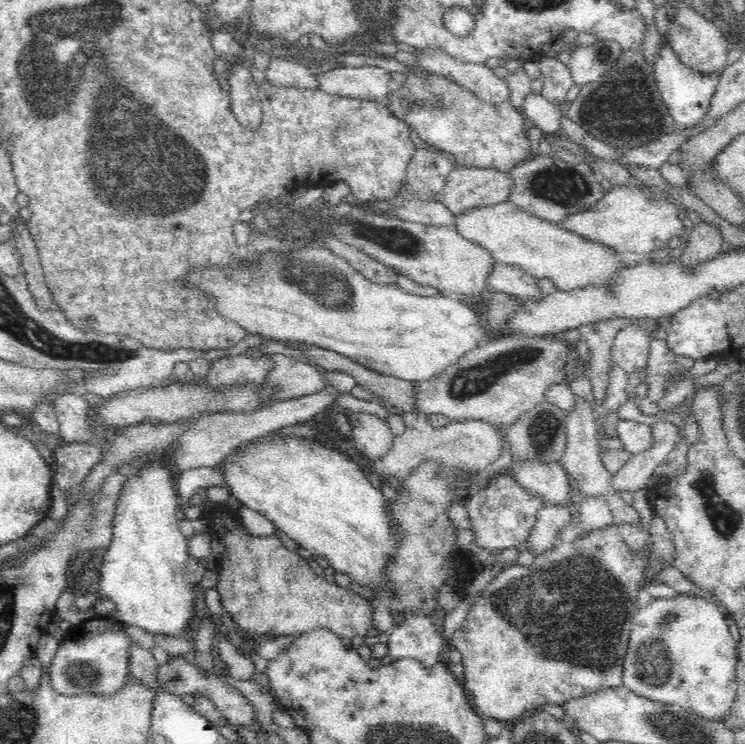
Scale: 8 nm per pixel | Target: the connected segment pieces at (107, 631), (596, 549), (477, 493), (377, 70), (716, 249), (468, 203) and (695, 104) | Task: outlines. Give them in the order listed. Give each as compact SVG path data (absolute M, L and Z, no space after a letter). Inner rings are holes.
M98 617L74 625L59 643L56 654L49 666L51 687L68 696L108 696L122 690L130 675L128 648L132 640L126 635L122 621Z
M636 490L633 498L635 499L635 503L632 504L632 507L634 507L640 515L642 531L648 535L644 548L639 553L632 553L627 542L620 536L620 531L617 527L618 523L615 523L612 524L612 526L590 531L590 534L585 534L573 540L571 543L568 542L554 546L554 548L546 552L546 554L536 556L530 566L512 564L510 567L505 567L487 584L477 599L470 604L470 609L465 621L450 638L449 648L455 658L462 661L465 667L464 674L460 674L458 678L462 685L464 685L464 690L467 692L467 696L470 698L474 710L480 716L496 718L507 726L508 722L511 723L512 720L522 717L524 713L533 713L543 708L545 702L554 702L554 704L560 705L561 703L568 702L568 700L572 700L572 698L580 698L580 696L584 696L584 694L592 694L592 692L596 692L596 690L623 686L624 658L629 646L633 618L639 608L636 602L638 602L640 584L642 584L642 578L644 578L644 568L648 566L648 558L650 558L650 552L653 551L649 528L651 520L655 515L654 506L652 506L648 499L647 490Z
M510 472L495 476L488 486L478 488L469 493L464 499L470 518L470 529L475 534L475 542L485 551L516 547L528 538L529 532L535 525L540 509L546 508L543 502L532 497Z
M338 65L326 73L316 74L318 88L325 93L350 98L382 101L390 94L390 71L380 66L350 67Z
M700 220L700 223L695 224L693 230L688 233L687 246L682 249L679 258L681 264L691 268L716 258L725 247L720 231L706 221Z
M457 166L448 174L448 182L436 200L444 203L456 216L480 208L508 201L512 194L512 177L498 169Z
M669 42L664 45L661 52L658 52L658 55L653 69L661 99L665 102L666 108L670 111L670 116L675 120L677 126L686 129L693 127L707 114L721 75L718 72L706 75L684 66L684 63L680 62L676 53L669 46Z

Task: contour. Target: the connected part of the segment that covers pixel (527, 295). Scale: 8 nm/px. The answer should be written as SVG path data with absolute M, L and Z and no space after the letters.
M496 262L492 274L488 276L486 292L505 292L508 295L519 296L525 302L536 302L545 296L536 282L535 277L521 268Z

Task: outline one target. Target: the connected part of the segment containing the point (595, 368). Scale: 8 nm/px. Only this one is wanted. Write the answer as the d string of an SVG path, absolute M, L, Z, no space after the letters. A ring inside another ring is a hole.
M614 317L611 319L606 319L605 321L598 321L597 323L583 324L577 328L577 331L581 334L581 338L587 343L590 351L591 358L588 361L591 366L587 370L587 377L590 379L591 385L593 387L593 393L597 404L593 408L598 408L597 406L604 400L606 396L606 390L609 388L610 383L610 365L612 364L612 351L614 338L616 334L624 328L624 326L630 326L630 324L638 324L642 322L642 319L637 319L636 317Z

